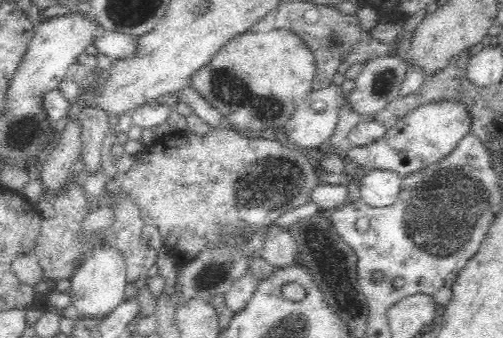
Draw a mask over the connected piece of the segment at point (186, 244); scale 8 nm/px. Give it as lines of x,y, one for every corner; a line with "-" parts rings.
221,124
203,136
186,130
158,137
152,147
139,153
131,169
126,173
118,172
107,183
106,189
114,193
128,191
139,204
143,221
159,229
162,242
181,260
197,255
205,247
213,247
213,241
229,226
251,240
251,235
261,227
269,226
280,215
305,205
319,184
315,164
299,148
282,145
270,134
267,137
245,137
239,130

